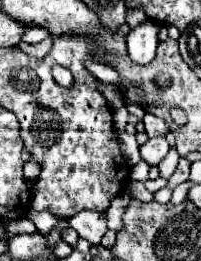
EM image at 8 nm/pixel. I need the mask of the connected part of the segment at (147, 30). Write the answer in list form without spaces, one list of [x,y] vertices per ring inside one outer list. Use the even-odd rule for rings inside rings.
[[[151,19],[141,25],[131,29],[131,33],[125,37],[127,39],[127,53],[133,63],[137,65],[149,65],[155,59],[155,49],[157,49],[157,23]]]

